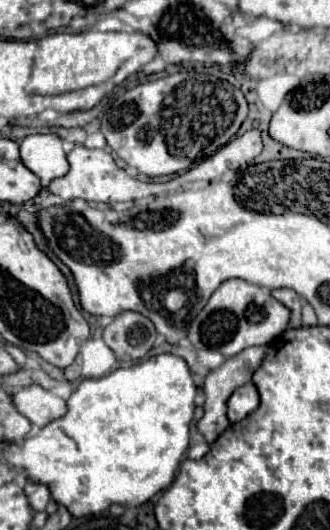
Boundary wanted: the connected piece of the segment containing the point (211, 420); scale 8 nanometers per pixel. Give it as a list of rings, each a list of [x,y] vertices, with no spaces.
[[[253,346],[253,348],[247,348],[247,350],[239,352],[239,354],[233,356],[233,358],[227,358],[225,364],[223,364],[221,368],[213,370],[213,372],[207,376],[207,380],[205,380],[203,386],[203,391],[206,396],[205,404],[203,404],[205,416],[199,420],[197,428],[199,428],[199,432],[205,436],[205,440],[207,440],[209,444],[215,442],[217,436],[231,424],[229,418],[227,418],[227,400],[231,398],[231,394],[233,394],[235,388],[239,388],[239,386],[251,382],[255,370],[259,368],[259,364],[261,364],[261,360],[263,360],[263,356],[265,356],[265,350],[267,350],[265,346]]]

